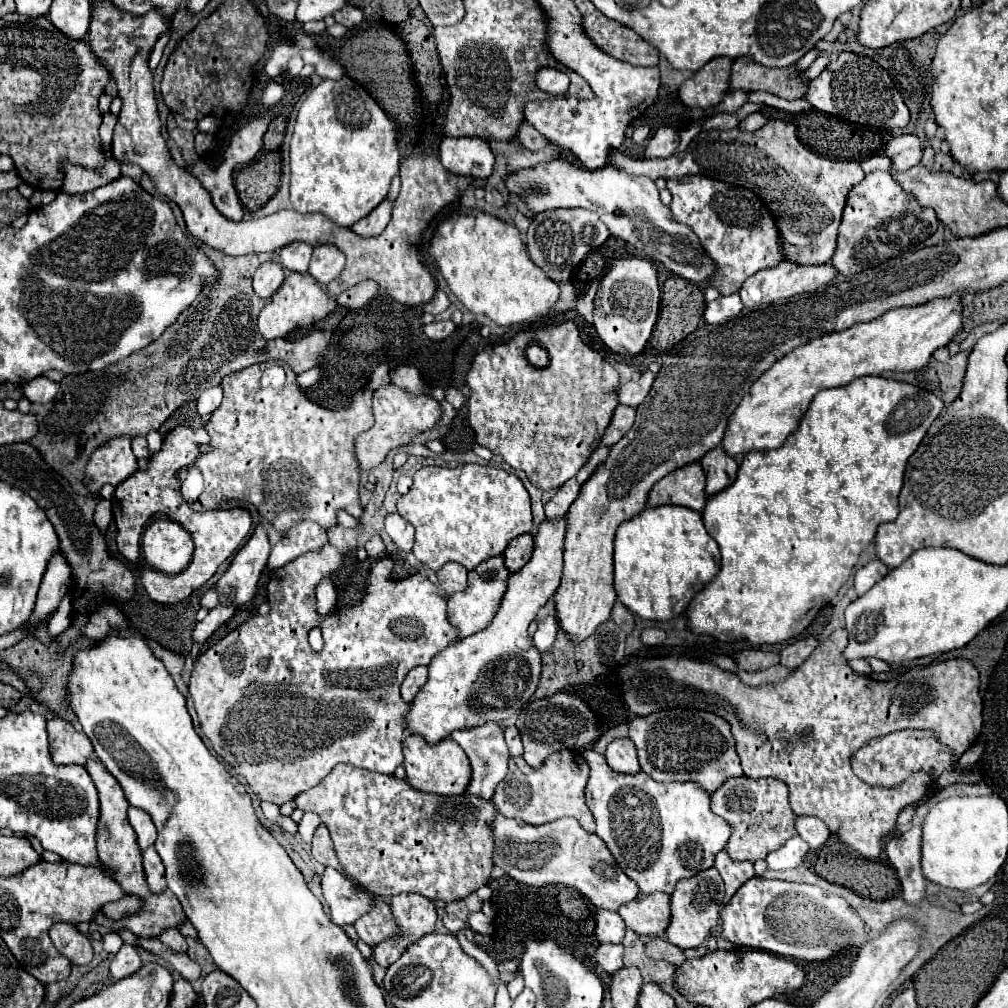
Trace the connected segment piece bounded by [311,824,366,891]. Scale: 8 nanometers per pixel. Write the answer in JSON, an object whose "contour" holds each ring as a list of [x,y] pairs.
{"contour":[[[324,824],[316,829],[312,842],[311,842],[311,854],[318,863],[322,863],[324,867],[332,867],[336,871],[340,871],[348,881],[354,883],[356,889],[360,891],[366,891],[356,879],[352,879],[350,875],[346,875],[346,871],[342,869],[342,865],[338,863],[338,857],[336,857],[336,851],[334,851],[333,842],[330,837],[330,833]]]}

